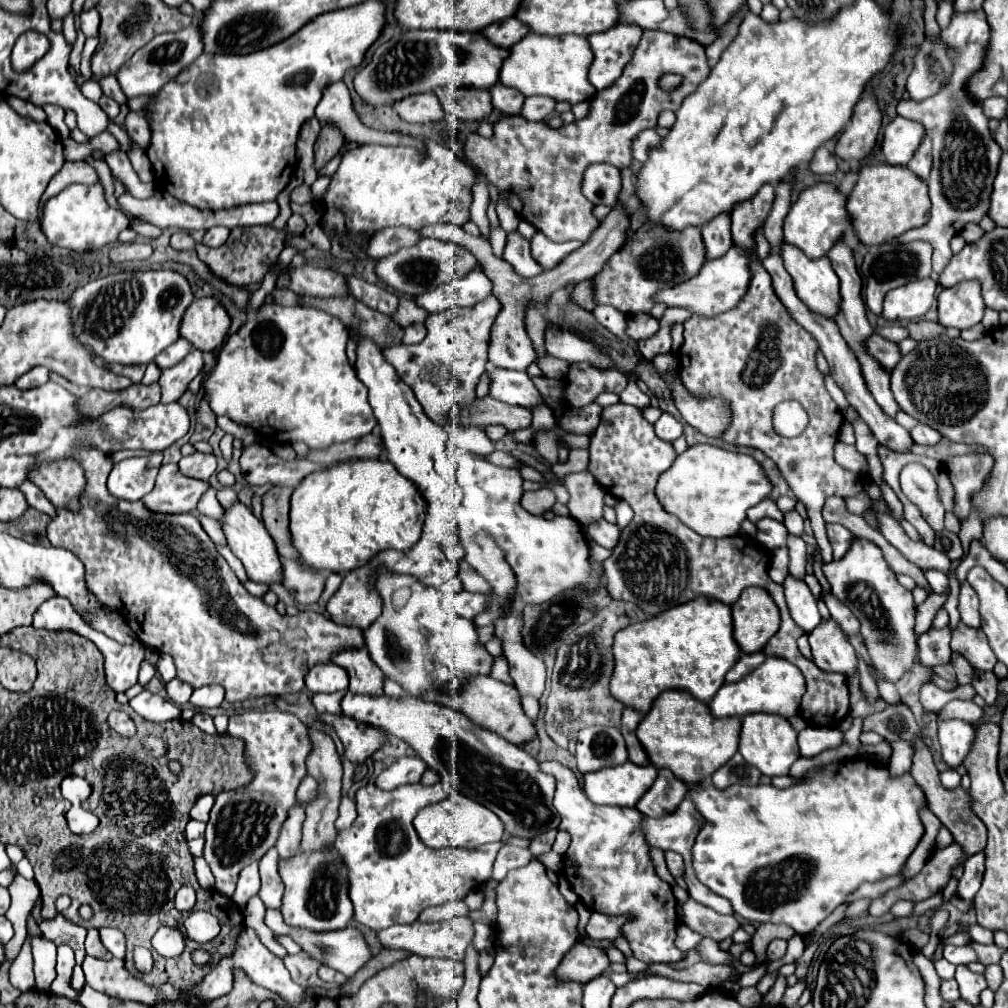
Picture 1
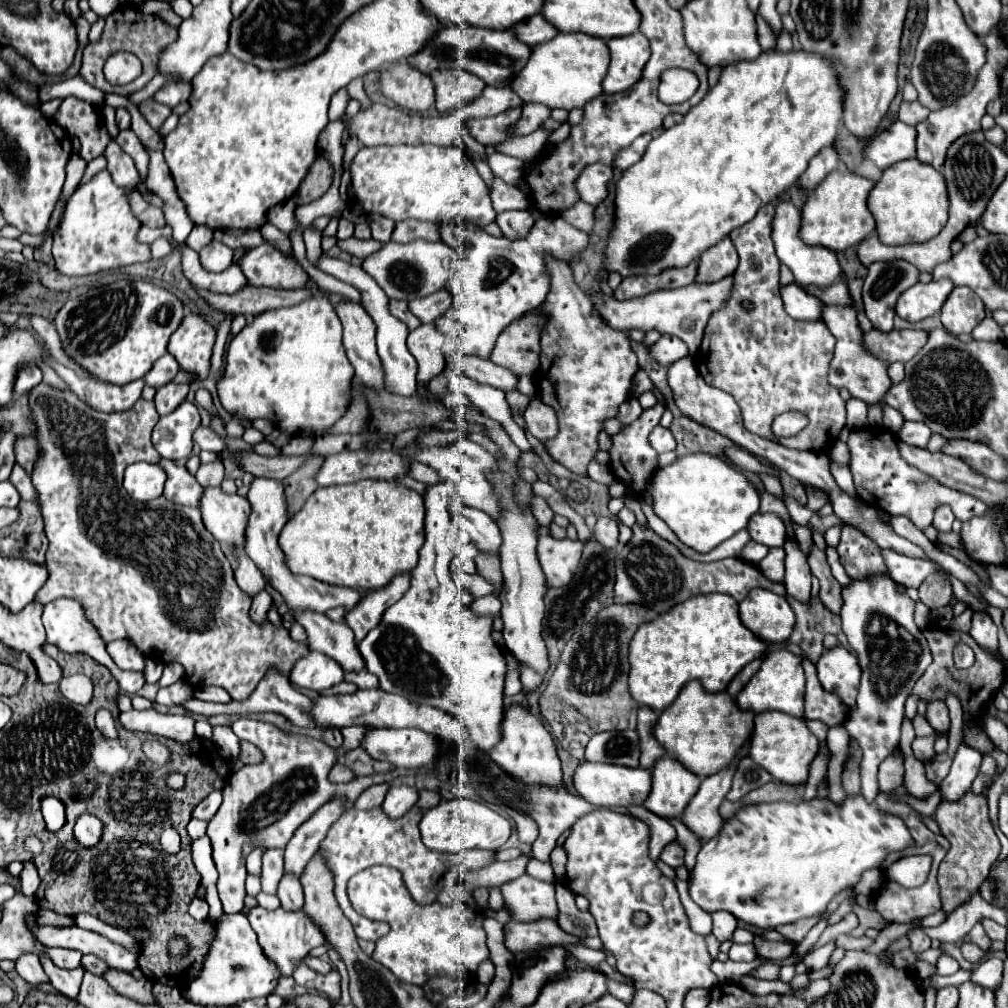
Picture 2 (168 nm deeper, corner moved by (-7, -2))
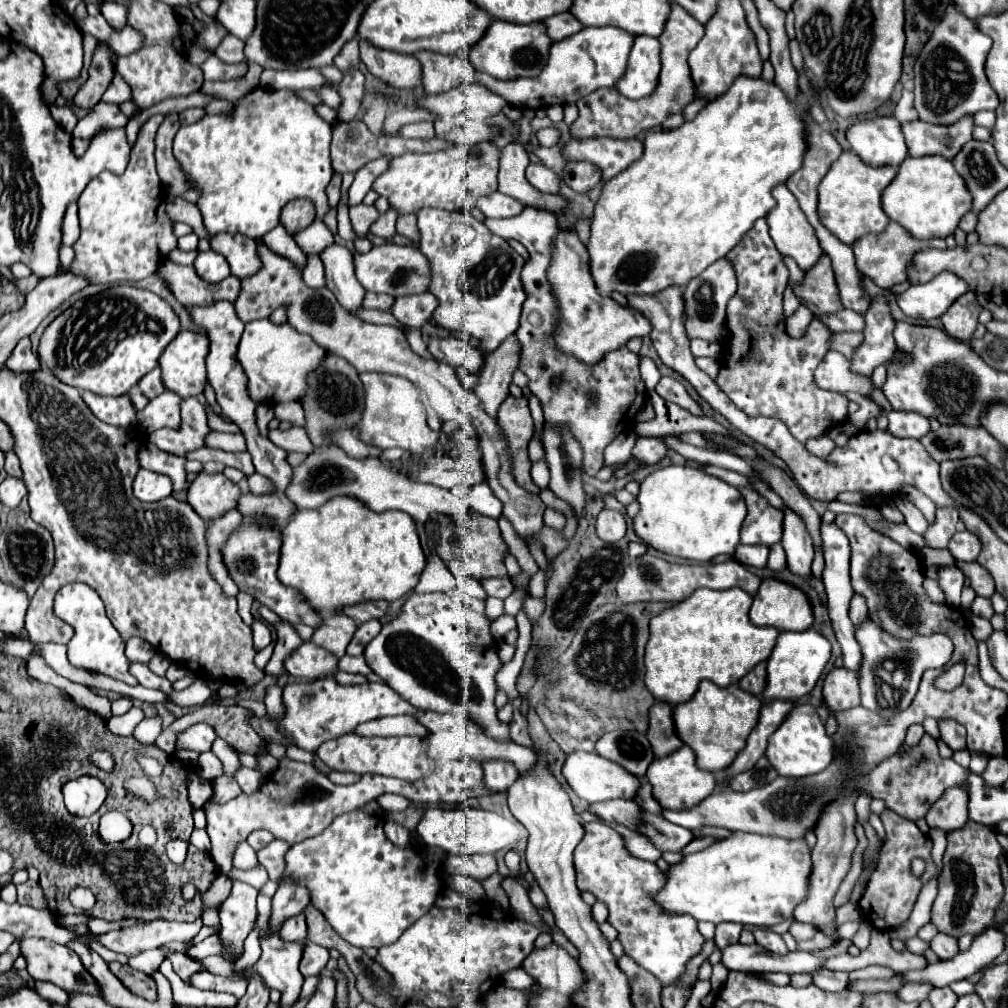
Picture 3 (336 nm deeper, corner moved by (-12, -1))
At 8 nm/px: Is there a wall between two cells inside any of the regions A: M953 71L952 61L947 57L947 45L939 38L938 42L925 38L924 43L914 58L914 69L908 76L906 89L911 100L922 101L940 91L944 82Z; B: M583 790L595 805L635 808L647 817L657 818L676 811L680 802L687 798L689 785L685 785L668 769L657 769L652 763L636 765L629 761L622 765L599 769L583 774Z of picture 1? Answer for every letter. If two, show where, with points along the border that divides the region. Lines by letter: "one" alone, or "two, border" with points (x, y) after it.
A: one
B: two, border (659, 770), (653, 783), (635, 803), (635, 807)

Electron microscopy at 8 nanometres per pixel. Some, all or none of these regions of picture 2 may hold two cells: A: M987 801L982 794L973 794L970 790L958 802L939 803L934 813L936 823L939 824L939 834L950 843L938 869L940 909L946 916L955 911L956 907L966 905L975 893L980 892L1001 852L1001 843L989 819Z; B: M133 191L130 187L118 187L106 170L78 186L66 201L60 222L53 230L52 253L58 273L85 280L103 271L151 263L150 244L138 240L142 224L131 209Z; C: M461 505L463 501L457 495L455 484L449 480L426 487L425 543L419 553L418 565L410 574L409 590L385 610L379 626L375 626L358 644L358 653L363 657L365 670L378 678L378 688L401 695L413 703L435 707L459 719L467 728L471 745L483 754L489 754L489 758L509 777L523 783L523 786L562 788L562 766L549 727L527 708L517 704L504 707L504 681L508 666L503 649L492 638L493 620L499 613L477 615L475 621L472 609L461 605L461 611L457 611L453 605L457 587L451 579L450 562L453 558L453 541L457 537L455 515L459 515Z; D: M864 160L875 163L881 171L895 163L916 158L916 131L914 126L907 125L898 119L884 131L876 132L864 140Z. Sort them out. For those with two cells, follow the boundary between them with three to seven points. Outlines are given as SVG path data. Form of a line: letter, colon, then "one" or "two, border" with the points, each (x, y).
A: one
B: one
C: two, border (504, 707), (501, 721), (501, 737), (489, 754)
D: one

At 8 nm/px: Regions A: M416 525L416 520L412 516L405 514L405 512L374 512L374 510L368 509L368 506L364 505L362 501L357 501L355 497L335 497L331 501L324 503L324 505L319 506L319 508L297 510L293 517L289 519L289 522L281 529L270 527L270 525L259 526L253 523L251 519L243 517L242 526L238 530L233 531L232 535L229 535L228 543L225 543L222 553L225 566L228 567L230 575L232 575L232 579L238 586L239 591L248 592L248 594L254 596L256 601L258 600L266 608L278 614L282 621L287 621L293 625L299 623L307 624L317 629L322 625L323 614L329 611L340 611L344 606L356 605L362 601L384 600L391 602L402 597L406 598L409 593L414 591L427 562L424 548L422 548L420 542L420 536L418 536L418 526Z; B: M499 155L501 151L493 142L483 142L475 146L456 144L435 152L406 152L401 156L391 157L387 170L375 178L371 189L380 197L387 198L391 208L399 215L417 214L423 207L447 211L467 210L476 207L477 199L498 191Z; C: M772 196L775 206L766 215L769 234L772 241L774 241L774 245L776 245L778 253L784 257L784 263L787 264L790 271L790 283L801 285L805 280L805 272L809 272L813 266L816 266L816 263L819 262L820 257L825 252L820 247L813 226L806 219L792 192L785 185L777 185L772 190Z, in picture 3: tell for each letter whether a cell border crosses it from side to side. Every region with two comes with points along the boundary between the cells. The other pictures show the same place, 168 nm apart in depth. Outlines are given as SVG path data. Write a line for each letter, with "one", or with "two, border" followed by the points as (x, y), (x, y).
A: two, border (281, 529), (280, 555), (276, 575), (284, 584), (298, 589), (304, 598), (322, 614)
B: one
C: two, border (784, 257), (791, 257), (804, 272)

